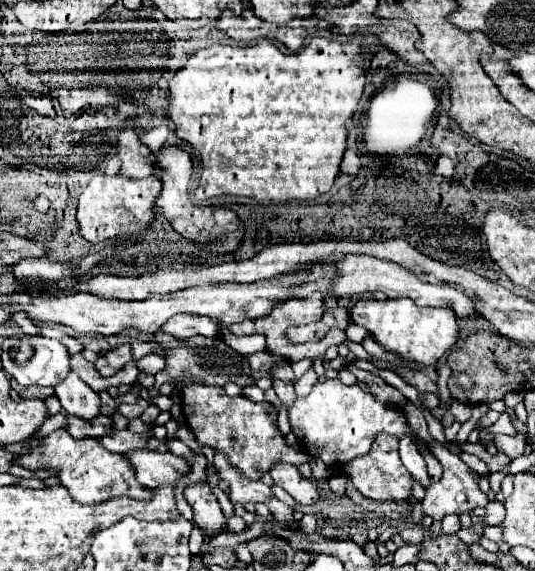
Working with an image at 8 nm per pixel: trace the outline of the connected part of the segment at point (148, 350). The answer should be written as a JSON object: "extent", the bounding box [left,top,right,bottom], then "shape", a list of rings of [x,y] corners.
{"extent":[131,340,167,360],"shape":[[[131,340],[131,344],[133,344],[133,356],[135,356],[135,360],[141,360],[143,356],[147,356],[147,354],[157,354],[157,356],[167,356],[157,344],[147,344],[147,342],[135,342],[135,340]]]}

